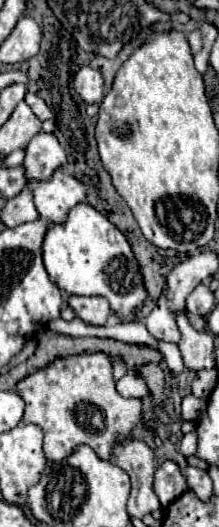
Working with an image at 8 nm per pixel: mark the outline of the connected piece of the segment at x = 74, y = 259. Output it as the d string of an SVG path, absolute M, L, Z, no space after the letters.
M78 203L64 225L50 225L44 245L44 265L50 279L68 295L100 295L110 303L112 313L130 323L148 299L138 261L126 237L92 205Z

